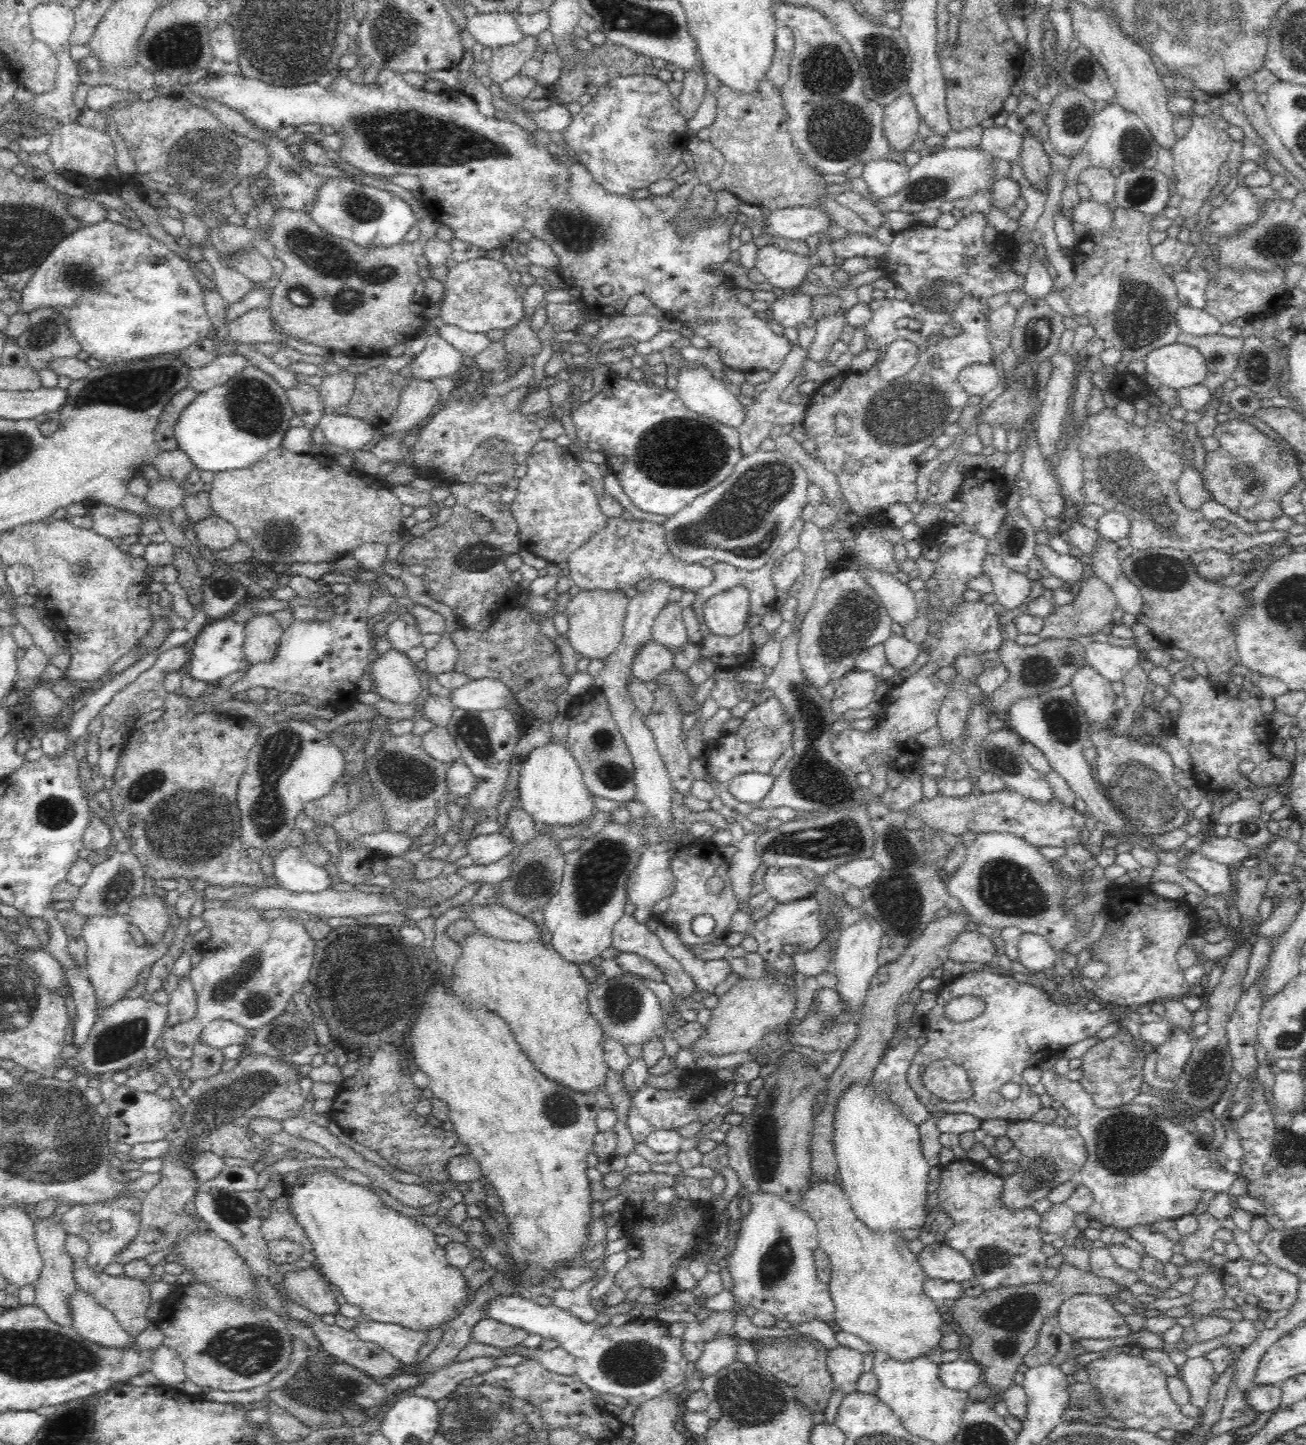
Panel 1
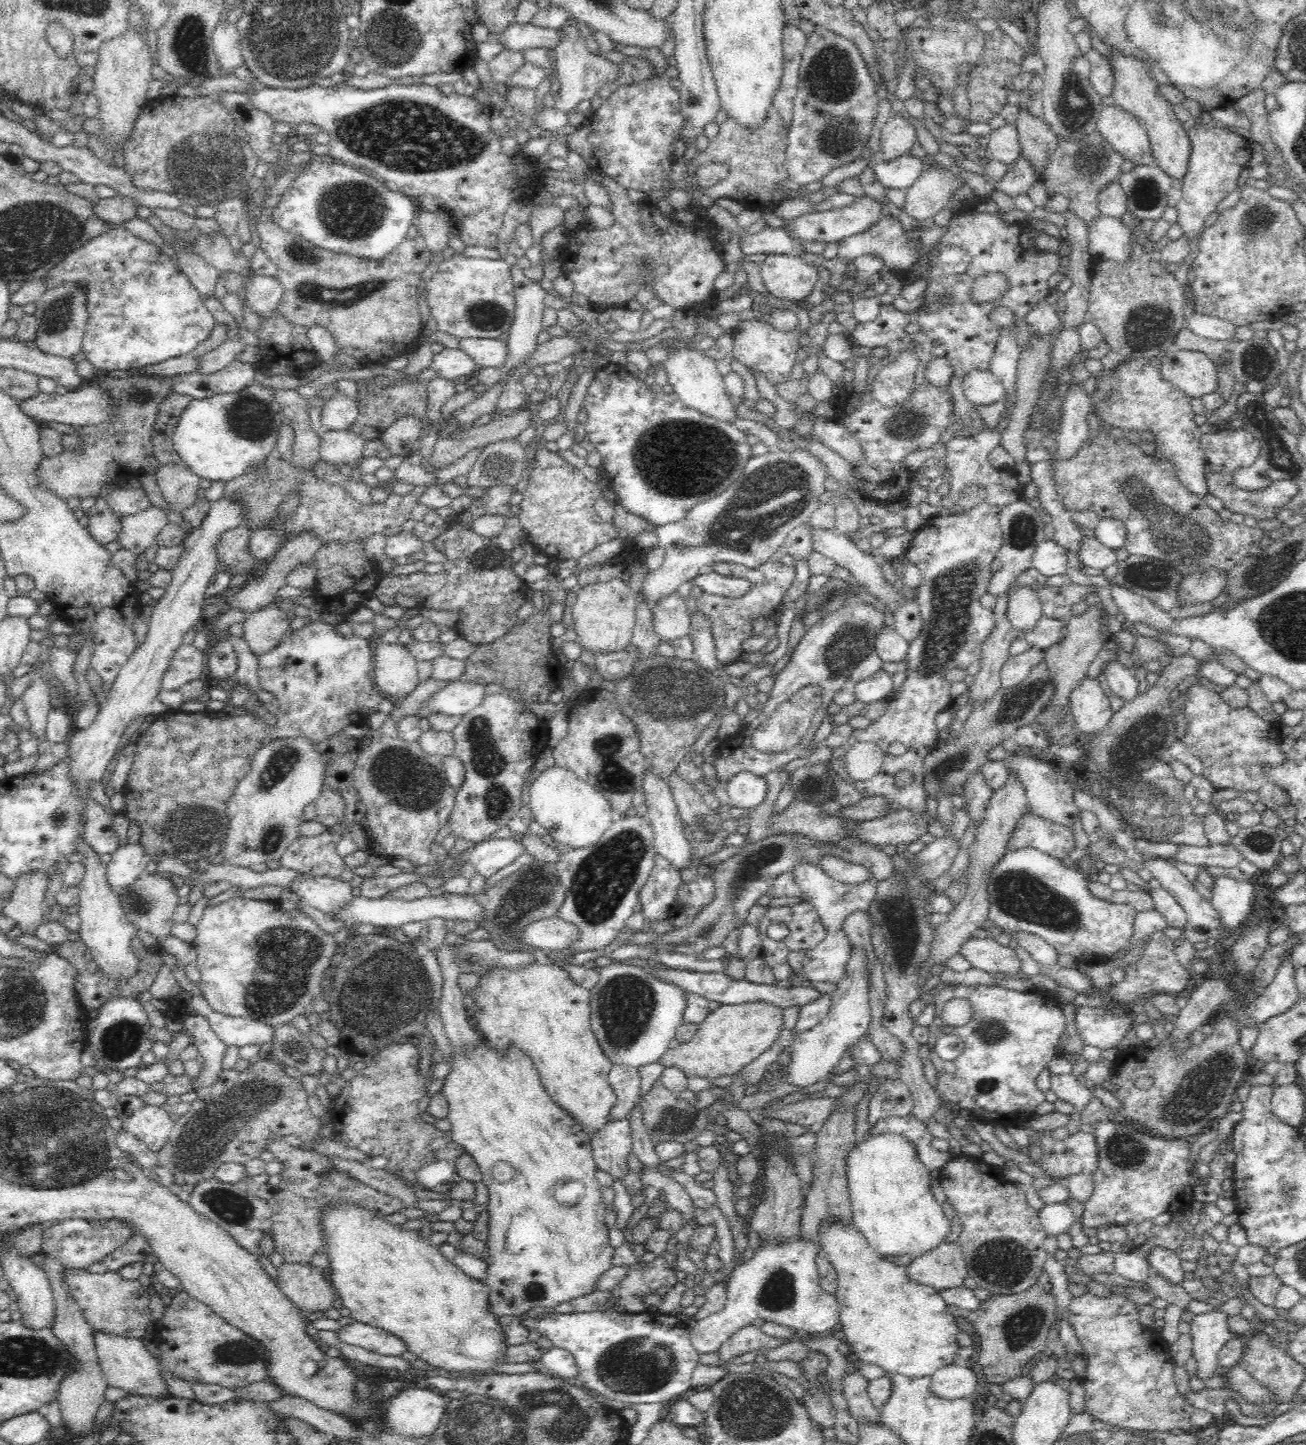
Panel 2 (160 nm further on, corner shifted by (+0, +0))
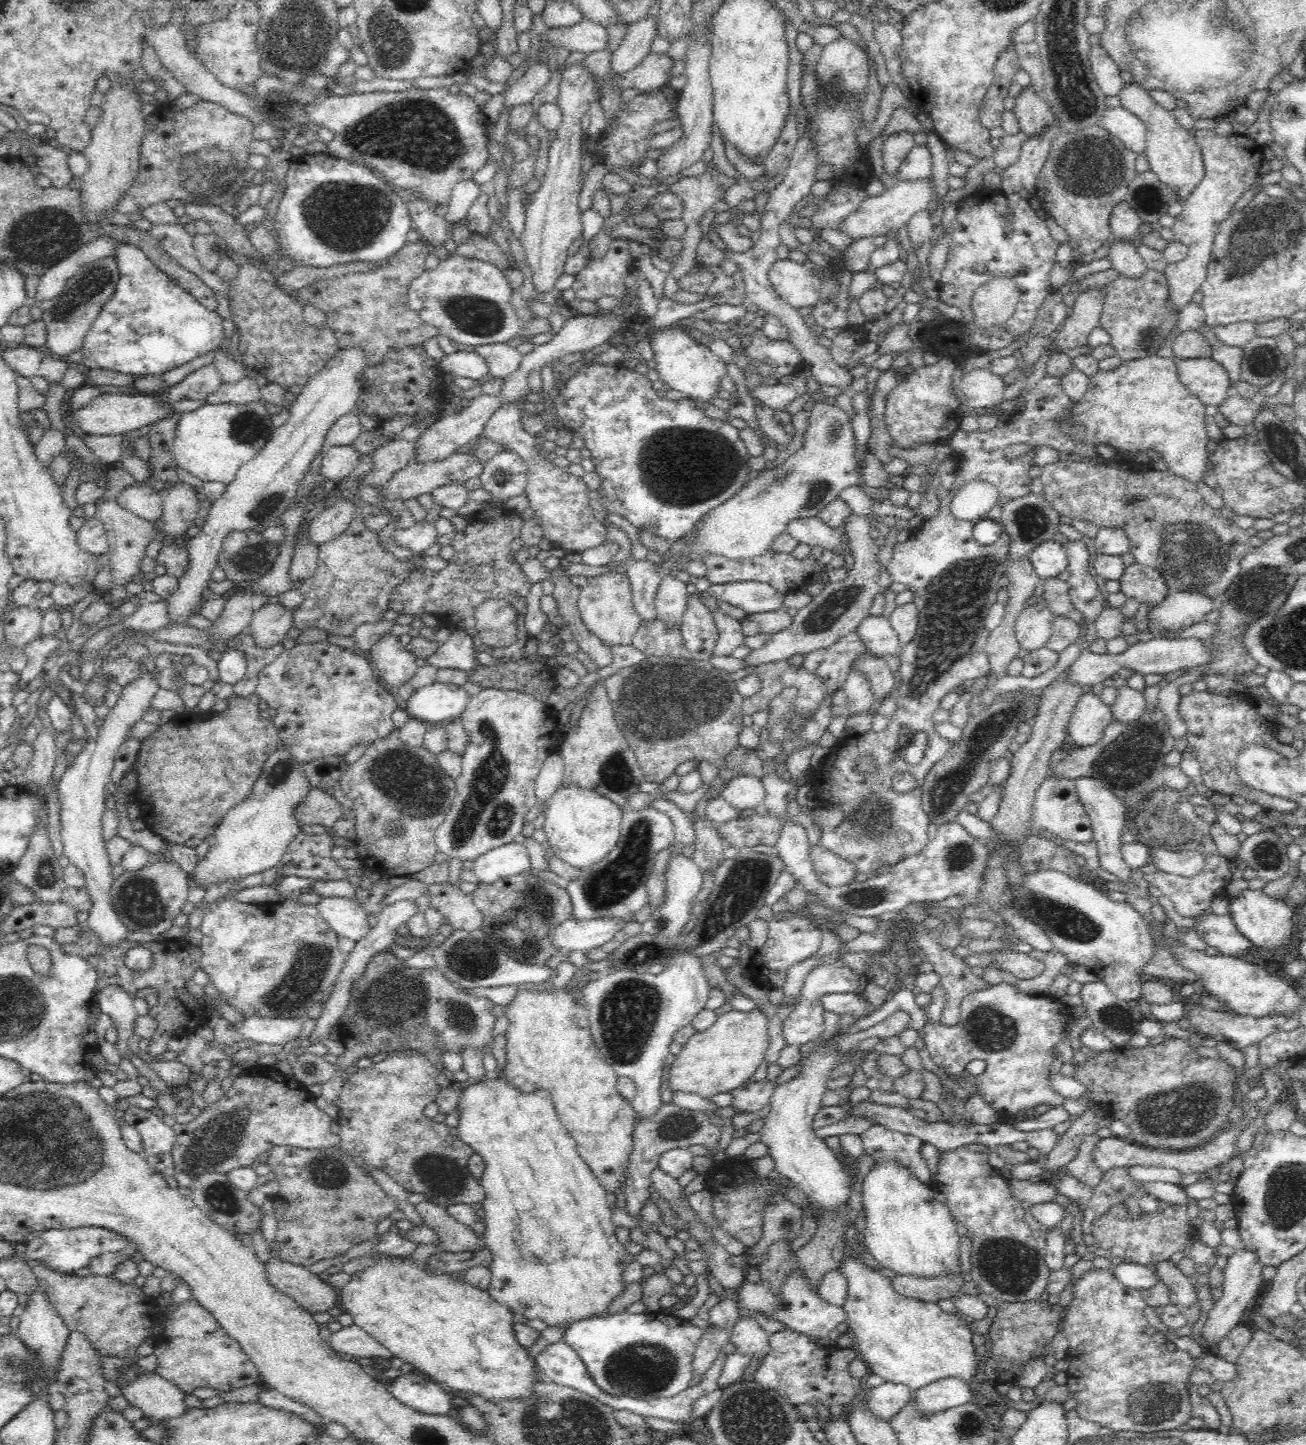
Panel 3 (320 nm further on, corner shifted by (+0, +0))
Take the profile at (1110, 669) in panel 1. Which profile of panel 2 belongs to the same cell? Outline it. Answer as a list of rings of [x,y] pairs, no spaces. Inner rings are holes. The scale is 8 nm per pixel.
[[[1110,660],[1103,666],[1101,680],[1110,687],[1112,695],[1125,703],[1134,700],[1140,694],[1138,693],[1139,682],[1134,675],[1134,672],[1125,670],[1116,660]]]

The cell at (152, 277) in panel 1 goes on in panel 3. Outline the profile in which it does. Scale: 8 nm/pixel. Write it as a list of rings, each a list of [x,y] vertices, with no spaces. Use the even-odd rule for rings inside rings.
[[[120,245],[115,254],[120,269],[116,292],[104,305],[99,317],[84,339],[83,360],[90,368],[115,370],[131,375],[163,375],[173,368],[191,363],[196,357],[216,352],[223,344],[222,318],[216,310],[206,308],[196,297],[164,274],[136,245]]]

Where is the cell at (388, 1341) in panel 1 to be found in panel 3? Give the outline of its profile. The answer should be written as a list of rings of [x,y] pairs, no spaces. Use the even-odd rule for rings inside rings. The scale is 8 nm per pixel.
[[[354,1324],[334,1331],[327,1344],[340,1356],[350,1355],[354,1359],[361,1357],[376,1358],[376,1356],[392,1358],[389,1351],[381,1346],[374,1337]]]

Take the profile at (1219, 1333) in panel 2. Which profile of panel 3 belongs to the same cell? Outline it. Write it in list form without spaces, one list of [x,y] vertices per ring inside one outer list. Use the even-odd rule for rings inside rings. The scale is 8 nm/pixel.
[[[1244,1248],[1236,1250],[1235,1253],[1229,1256],[1224,1269],[1223,1295],[1207,1312],[1208,1318],[1201,1329],[1200,1339],[1205,1346],[1216,1346],[1217,1343],[1224,1338],[1224,1334],[1230,1332],[1230,1328],[1242,1324],[1240,1318],[1244,1314],[1244,1310],[1250,1308],[1248,1304],[1250,1304],[1252,1300],[1255,1300],[1257,1294],[1260,1294],[1262,1268],[1263,1266],[1260,1264],[1257,1256]]]

